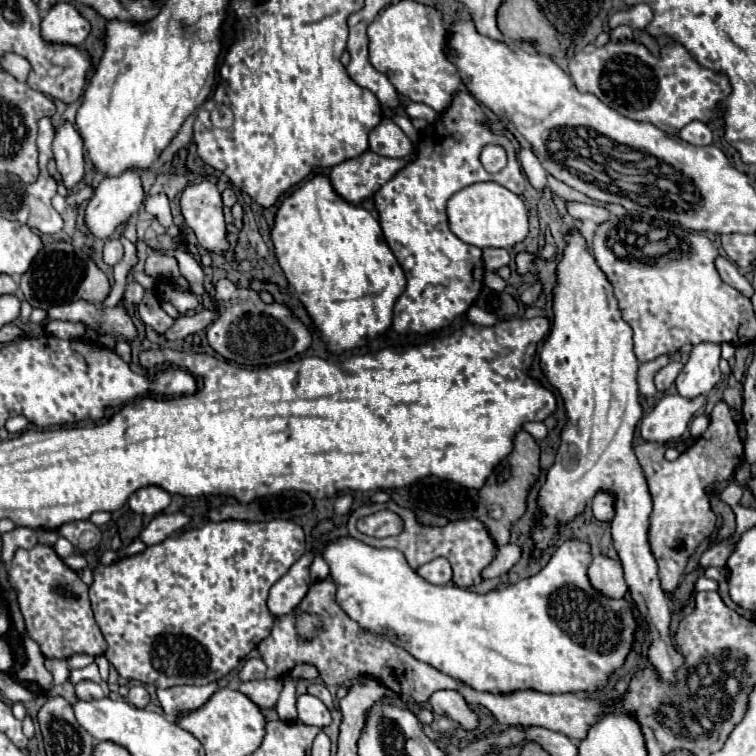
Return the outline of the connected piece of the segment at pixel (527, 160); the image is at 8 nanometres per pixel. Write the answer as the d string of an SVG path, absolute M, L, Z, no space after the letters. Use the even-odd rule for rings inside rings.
M521 148L521 152L517 154L519 162L521 162L521 170L527 176L529 184L541 194L547 186L547 174L545 168L541 166L541 162L537 160L537 156L530 149Z

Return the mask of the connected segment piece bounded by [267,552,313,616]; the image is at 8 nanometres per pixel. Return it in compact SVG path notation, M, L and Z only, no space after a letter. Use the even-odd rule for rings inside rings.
M305 552L291 566L291 570L281 580L277 580L277 584L273 584L273 588L269 590L269 600L267 600L267 606L273 616L289 614L303 600L311 584L309 580L311 560L313 560L313 552Z

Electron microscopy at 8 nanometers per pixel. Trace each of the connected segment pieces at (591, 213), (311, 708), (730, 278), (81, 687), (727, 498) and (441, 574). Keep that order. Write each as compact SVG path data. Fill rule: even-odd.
M567 202L565 204L567 214L571 218L579 218L579 220L593 220L595 224L601 224L605 220L609 220L609 212L597 204L583 204L583 202Z
M303 694L297 698L297 712L299 712L299 722L305 726L315 726L315 728L325 728L331 724L331 712L327 706L317 700L311 694Z
M719 254L717 260L715 260L715 268L717 268L717 272L719 272L719 276L721 276L721 280L725 284L733 286L735 290L739 290L747 298L753 296L753 286L747 282L747 278L737 270L737 266L729 258L725 258L725 256Z
M81 680L75 686L75 694L81 700L91 700L91 698L101 698L103 696L103 690L101 690L99 684L95 684L91 680Z
M731 484L731 486L727 486L725 490L721 490L719 496L721 496L721 500L727 502L729 506L737 506L739 500L741 500L741 496L743 496L743 490L741 490L739 484Z
M435 558L427 564L423 564L421 568L417 568L417 574L431 584L449 584L451 576L453 576L451 564L445 558Z

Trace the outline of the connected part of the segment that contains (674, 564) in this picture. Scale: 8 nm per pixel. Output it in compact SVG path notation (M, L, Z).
M719 400L709 416L711 422L705 434L691 448L687 448L675 462L665 460L663 444L643 442L633 446L637 462L647 478L649 492L653 492L649 542L653 556L659 564L659 578L665 594L675 592L685 574L689 558L697 552L699 544L715 530L717 516L709 506L709 486L729 480L745 460L743 442L737 434L737 422L733 420L729 406L723 400Z

